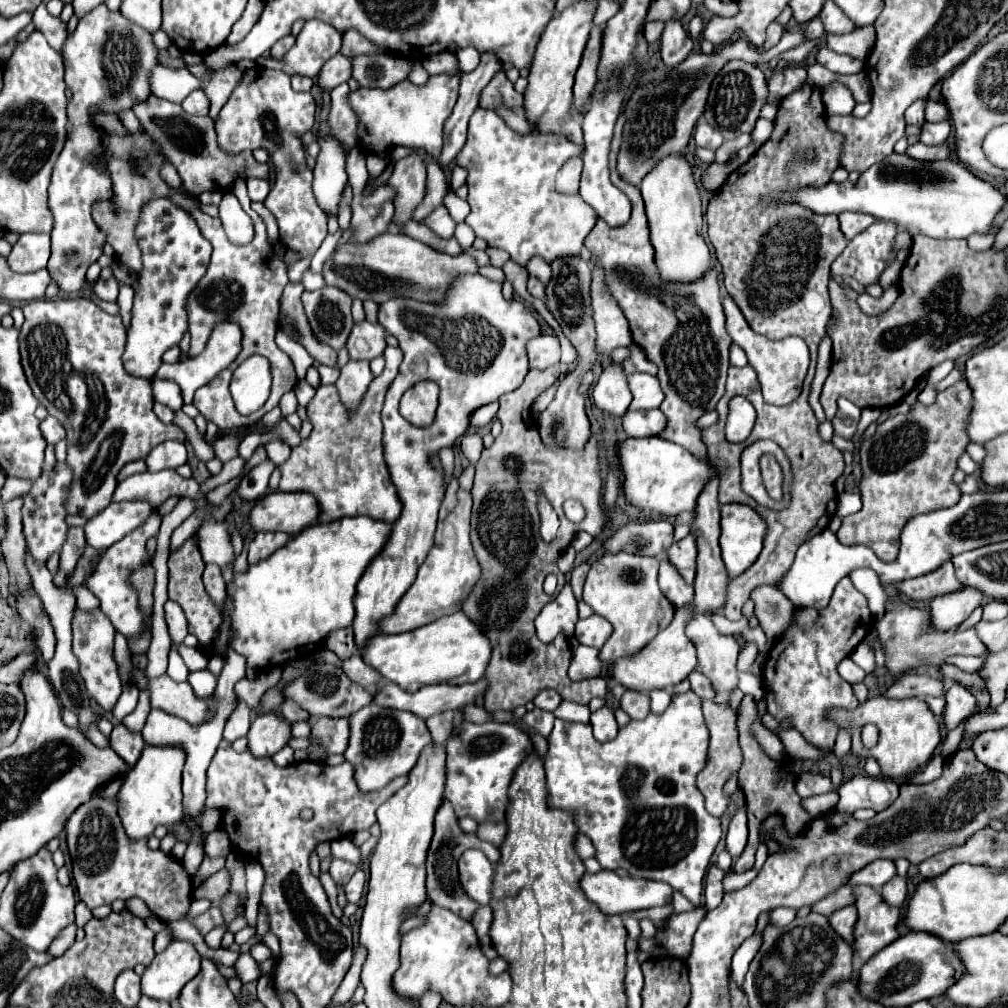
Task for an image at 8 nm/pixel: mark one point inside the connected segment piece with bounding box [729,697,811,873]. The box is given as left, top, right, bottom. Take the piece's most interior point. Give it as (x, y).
(767, 795)

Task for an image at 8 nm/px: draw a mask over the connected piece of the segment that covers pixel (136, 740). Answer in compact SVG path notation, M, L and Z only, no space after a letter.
M123 723L113 727L109 743L111 743L111 749L117 755L121 755L121 759L125 759L129 767L133 767L133 763L137 763L143 747L145 747L145 741L141 739L141 733L129 731Z

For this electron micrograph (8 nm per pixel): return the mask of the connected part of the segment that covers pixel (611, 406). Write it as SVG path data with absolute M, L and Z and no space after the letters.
M611 363L607 369L603 369L593 389L593 401L601 411L607 411L611 415L625 415L632 401L632 394L621 365Z

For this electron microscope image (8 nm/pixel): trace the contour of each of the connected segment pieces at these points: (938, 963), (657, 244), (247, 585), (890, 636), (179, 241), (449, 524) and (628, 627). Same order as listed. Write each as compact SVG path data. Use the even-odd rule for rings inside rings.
M909 931L863 965L859 987L861 993L873 1001L889 1007L909 1007L921 999L943 995L953 983L957 983L957 979L961 979L961 975L965 975L965 965L957 959L953 943L925 931Z
M667 155L661 159L639 185L647 219L651 227L651 243L657 255L657 267L665 281L695 281L711 269L709 247L701 235L703 199L693 179L689 161L683 155Z
M365 515L343 517L329 523L315 523L291 537L285 547L275 551L269 559L249 565L247 573L235 575L233 583L227 585L227 593L233 597L235 611L231 615L235 639L231 643L233 651L247 659L247 667L267 669L291 659L301 659L319 649L321 641L335 629L349 627L355 617L353 595L355 585L365 573L367 565L383 551L391 535L391 523L381 523Z
M905 601L897 603L887 603L885 617L877 621L877 631L881 645L885 649L887 657L887 669L895 675L909 671L909 669L919 669L919 667L939 667L941 661L949 655L983 655L987 651L985 643L977 639L977 633L973 629L969 631L947 631L947 633L935 633L929 631L929 611L917 609L907 605Z
M155 199L147 203L141 211L141 219L137 223L137 241L143 251L143 271L139 273L139 293L135 293L133 303L133 319L127 331L127 345L123 353L123 367L133 377L151 379L161 365L161 355L177 345L187 331L187 297L199 279L205 275L209 257L211 257L211 243L199 233L195 219L169 199Z
M459 489L457 497L459 497L459 505L449 513L445 521L439 521L437 525L435 545L429 551L425 563L419 567L415 583L399 601L395 613L383 619L381 623L383 633L413 631L417 627L433 623L443 615L457 613L461 609L461 603L469 597L469 591L473 591L477 579L481 579L481 565L473 553L471 539L469 539L469 529L471 529L469 519L471 519L471 505L473 505L471 493L465 493Z
M629 553L603 555L591 563L583 601L595 611L595 615L605 617L613 625L613 633L607 643L601 647L599 659L605 663L615 663L621 657L631 657L635 651L641 651L659 631L663 631L675 615L675 607L667 601L657 585L659 559L657 557L639 557Z

